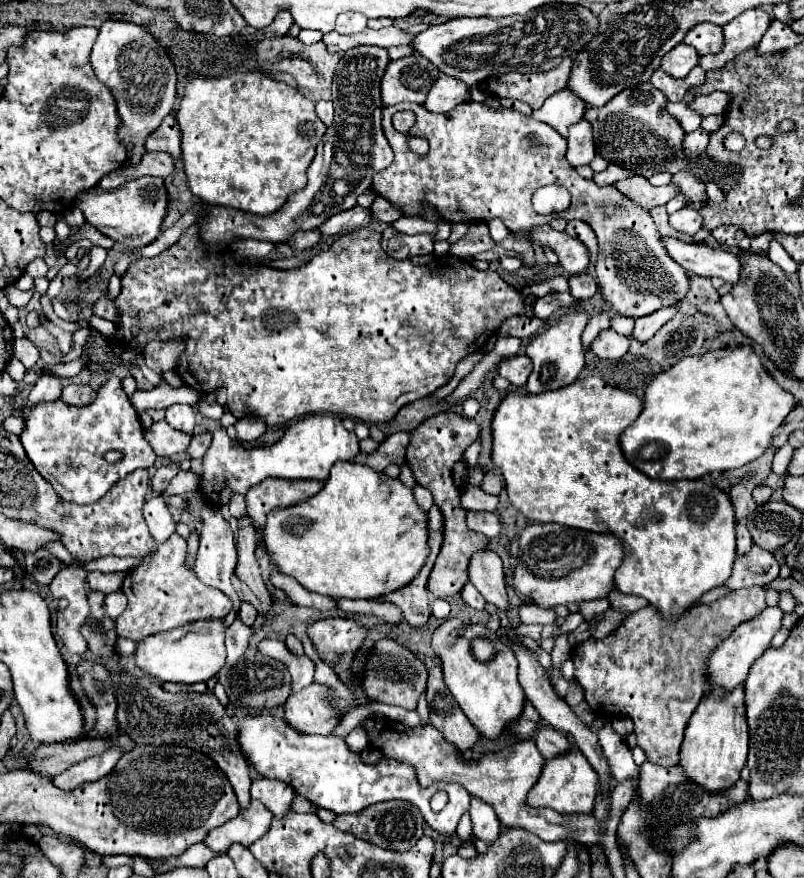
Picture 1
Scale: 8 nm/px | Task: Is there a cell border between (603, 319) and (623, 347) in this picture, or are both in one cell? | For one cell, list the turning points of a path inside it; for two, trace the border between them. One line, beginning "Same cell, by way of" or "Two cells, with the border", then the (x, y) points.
Two cells, with the border (589, 350), (589, 347), (591, 347), (591, 343), (595, 341), (597, 335), (599, 335), (599, 333), (601, 333), (603, 329), (611, 328)

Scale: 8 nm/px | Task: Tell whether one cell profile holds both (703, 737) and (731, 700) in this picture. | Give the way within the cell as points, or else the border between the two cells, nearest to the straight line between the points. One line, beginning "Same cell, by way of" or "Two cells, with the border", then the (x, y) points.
Same cell, by way of (716, 720)

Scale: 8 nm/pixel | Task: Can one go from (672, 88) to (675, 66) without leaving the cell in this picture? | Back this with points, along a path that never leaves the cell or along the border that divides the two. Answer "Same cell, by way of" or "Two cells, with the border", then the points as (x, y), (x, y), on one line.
Two cells, with the border (660, 66), (673, 79), (684, 79), (699, 64)

